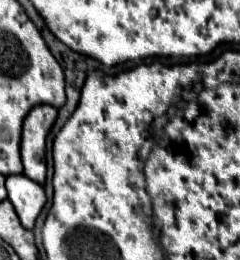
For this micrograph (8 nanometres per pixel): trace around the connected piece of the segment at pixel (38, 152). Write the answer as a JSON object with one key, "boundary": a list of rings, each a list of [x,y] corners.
{"boundary":[[[48,104],[34,106],[22,126],[22,142],[20,156],[24,164],[24,176],[30,180],[44,184],[46,180],[46,134],[52,128],[58,110]]]}

